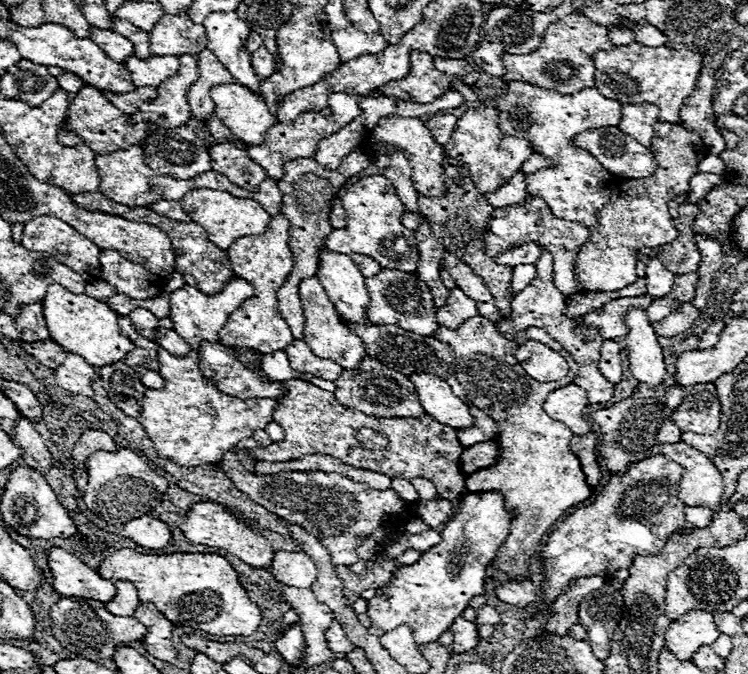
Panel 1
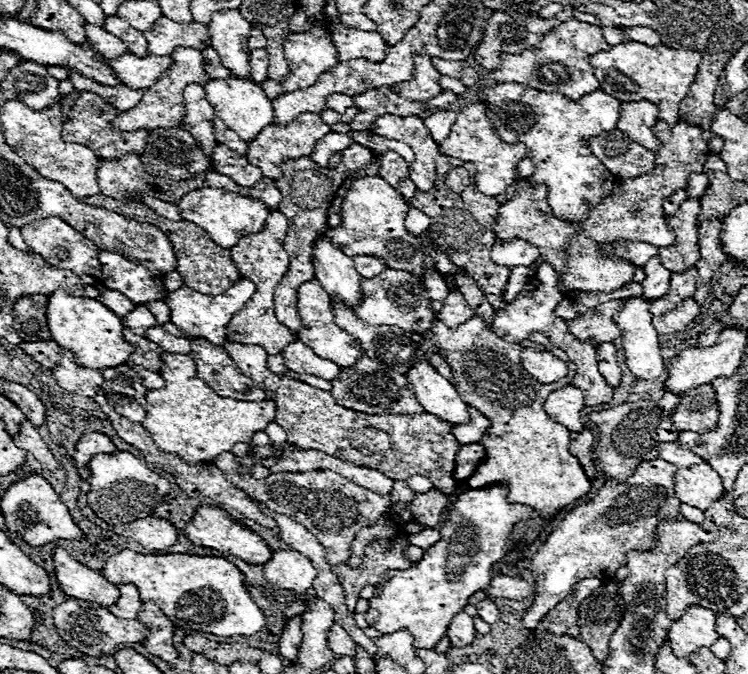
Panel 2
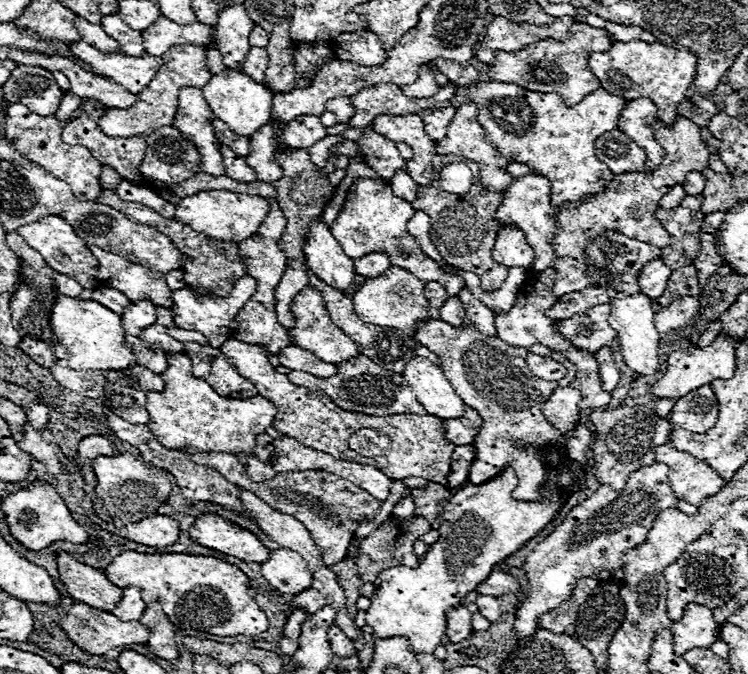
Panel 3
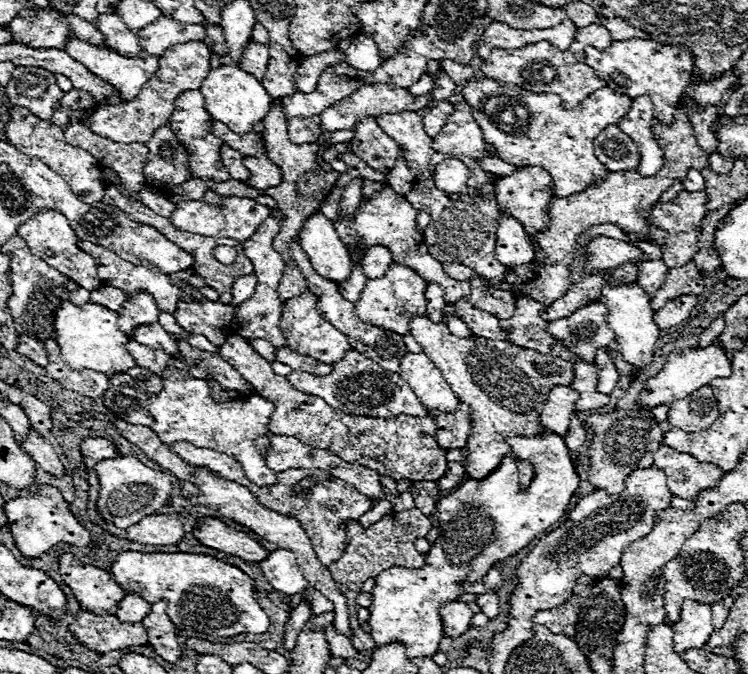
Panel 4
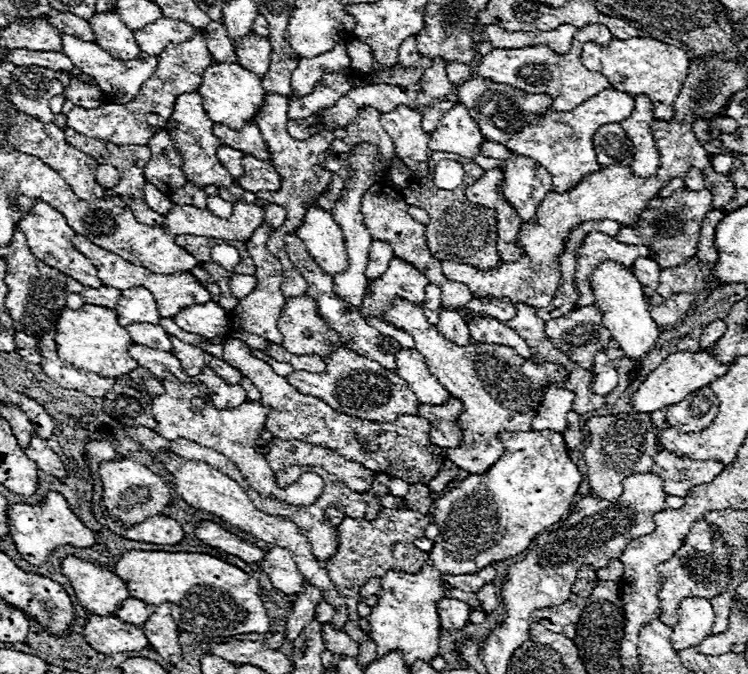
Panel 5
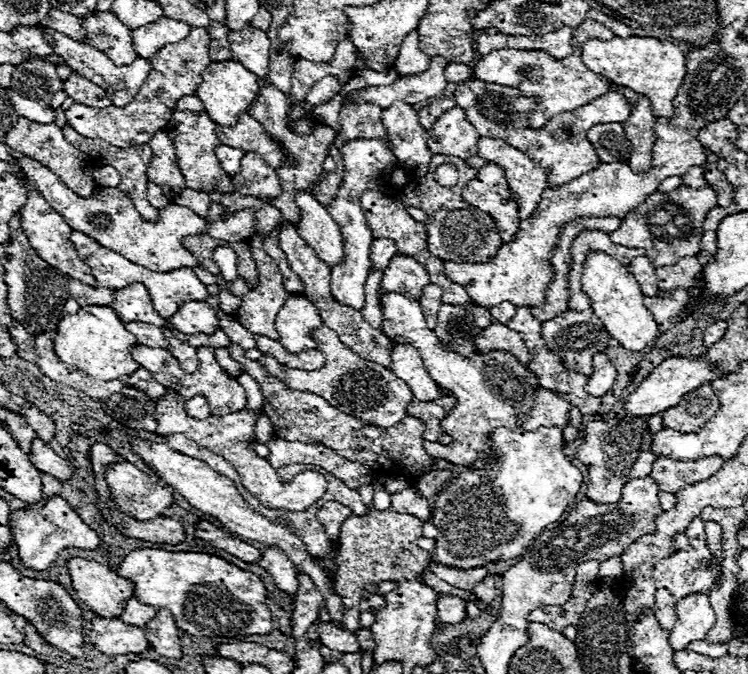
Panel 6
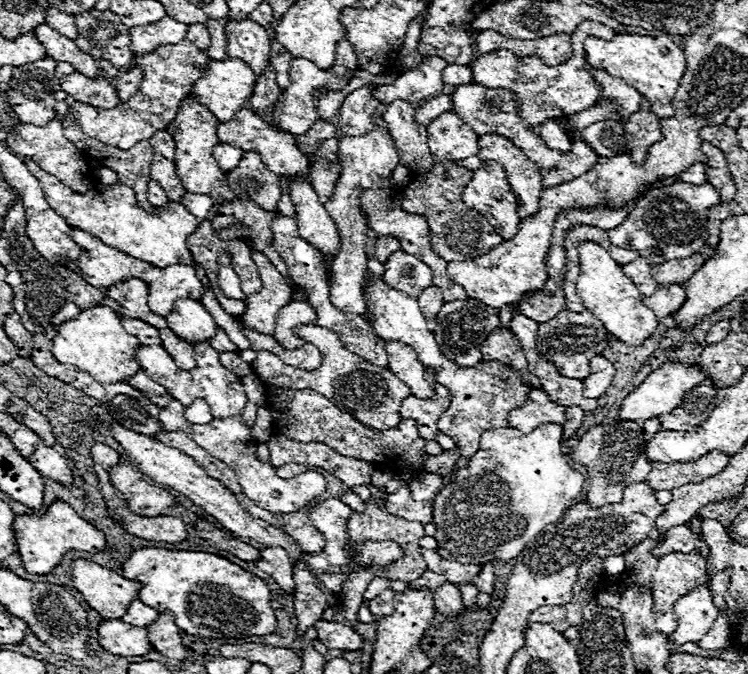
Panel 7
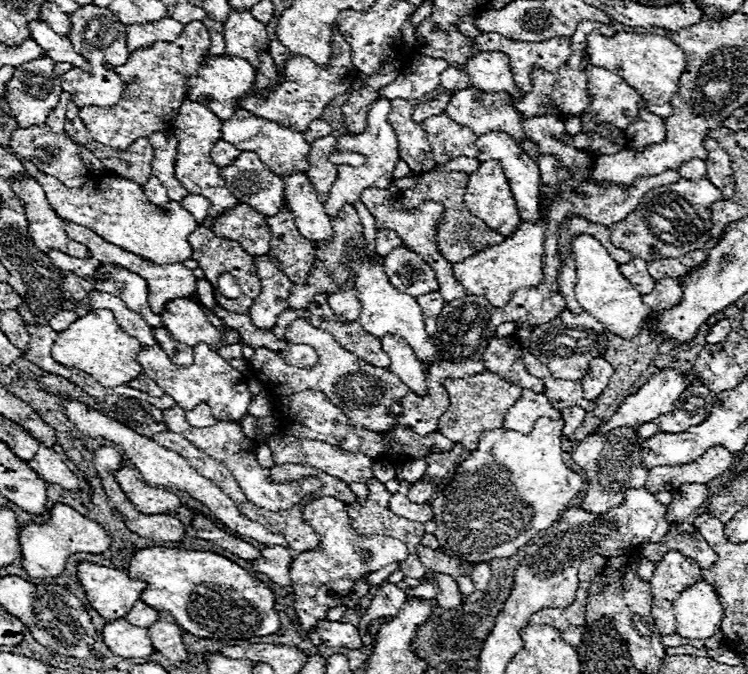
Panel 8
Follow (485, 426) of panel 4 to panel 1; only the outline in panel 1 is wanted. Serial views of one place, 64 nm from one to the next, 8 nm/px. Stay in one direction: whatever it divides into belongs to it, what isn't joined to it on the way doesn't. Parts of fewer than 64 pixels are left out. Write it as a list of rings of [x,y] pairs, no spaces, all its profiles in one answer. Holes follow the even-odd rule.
[[[484,316],[468,318],[458,330],[438,326],[434,334],[434,338],[440,338],[452,346],[456,378],[466,392],[466,400],[484,410],[490,418],[496,418],[500,426],[500,434],[494,438],[500,442],[498,460],[490,468],[480,468],[478,472],[470,474],[466,488],[470,492],[500,490],[504,494],[506,508],[516,510],[518,516],[512,520],[510,536],[492,562],[492,566],[510,574],[512,580],[528,578],[528,558],[536,552],[548,528],[564,514],[566,508],[584,502],[592,494],[578,456],[570,452],[572,432],[562,422],[552,420],[542,408],[546,396],[552,390],[572,384],[578,374],[578,364],[542,328],[530,327],[524,335],[526,339],[540,341],[564,357],[570,366],[568,376],[546,384],[530,378],[514,356],[518,348],[516,342],[506,340],[496,330],[496,324]]]

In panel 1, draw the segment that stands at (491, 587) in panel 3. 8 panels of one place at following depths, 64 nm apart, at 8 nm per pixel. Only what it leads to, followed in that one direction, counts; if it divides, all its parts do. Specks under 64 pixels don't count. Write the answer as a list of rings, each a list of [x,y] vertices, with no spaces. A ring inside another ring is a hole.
[[[508,580],[504,584],[498,584],[494,588],[496,596],[502,600],[502,602],[508,602],[512,606],[518,606],[518,608],[526,608],[528,604],[532,604],[536,600],[536,586],[528,580],[522,580],[522,582],[516,582],[516,580]]]

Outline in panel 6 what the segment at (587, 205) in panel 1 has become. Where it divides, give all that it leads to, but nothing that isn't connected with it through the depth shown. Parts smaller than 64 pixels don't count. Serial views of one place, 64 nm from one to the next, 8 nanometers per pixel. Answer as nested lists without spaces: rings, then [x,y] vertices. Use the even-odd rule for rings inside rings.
[[[468,80],[456,88],[454,100],[456,100],[456,106],[464,108],[468,122],[472,122],[472,126],[476,128],[476,132],[480,136],[502,138],[510,146],[514,146],[516,150],[528,154],[536,164],[546,168],[548,182],[552,188],[568,184],[570,180],[582,176],[584,172],[590,172],[598,166],[598,162],[600,162],[598,154],[586,138],[586,132],[594,124],[624,122],[632,110],[630,104],[626,102],[626,98],[622,98],[616,92],[608,92],[608,94],[596,98],[594,102],[574,110],[574,112],[556,114],[550,122],[546,122],[546,126],[542,126],[540,130],[532,130],[532,128],[528,128],[526,112],[536,106],[536,100],[518,96],[518,90],[514,90],[514,88],[486,84],[480,80]],[[522,116],[524,116],[524,126],[520,124]]]

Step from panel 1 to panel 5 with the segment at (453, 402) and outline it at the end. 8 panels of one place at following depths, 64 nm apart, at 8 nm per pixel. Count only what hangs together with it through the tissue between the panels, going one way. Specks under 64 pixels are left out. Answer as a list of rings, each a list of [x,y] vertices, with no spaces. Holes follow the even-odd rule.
[[[402,348],[396,354],[396,374],[410,384],[410,390],[422,404],[444,404],[450,398],[450,392],[436,380],[424,362],[424,356],[418,350]]]

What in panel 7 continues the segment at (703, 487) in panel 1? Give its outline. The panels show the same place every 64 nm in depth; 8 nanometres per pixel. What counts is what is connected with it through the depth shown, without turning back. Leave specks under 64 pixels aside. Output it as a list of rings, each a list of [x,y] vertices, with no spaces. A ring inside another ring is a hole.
[[[712,450],[712,454],[706,454],[704,458],[698,458],[696,462],[688,462],[688,464],[656,462],[652,464],[652,470],[646,480],[648,486],[652,486],[652,490],[674,490],[682,484],[694,484],[710,476],[716,476],[728,466],[728,462],[730,458],[720,450]]]

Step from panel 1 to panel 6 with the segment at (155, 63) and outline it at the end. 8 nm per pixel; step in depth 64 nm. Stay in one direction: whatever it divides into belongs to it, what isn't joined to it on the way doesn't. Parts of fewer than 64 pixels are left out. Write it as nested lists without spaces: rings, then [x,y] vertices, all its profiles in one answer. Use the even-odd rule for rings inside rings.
[[[42,28],[42,34],[44,38],[48,38],[48,42],[52,44],[54,48],[54,54],[60,54],[60,58],[64,58],[64,62],[78,74],[82,74],[84,78],[88,78],[90,82],[96,82],[98,86],[102,86],[108,96],[112,98],[114,106],[126,106],[140,90],[140,86],[144,84],[144,80],[148,78],[148,70],[152,70],[152,66],[148,64],[146,58],[136,58],[136,62],[128,64],[128,66],[116,66],[106,54],[102,54],[100,50],[92,48],[92,46],[86,46],[82,42],[76,42],[52,28]]]

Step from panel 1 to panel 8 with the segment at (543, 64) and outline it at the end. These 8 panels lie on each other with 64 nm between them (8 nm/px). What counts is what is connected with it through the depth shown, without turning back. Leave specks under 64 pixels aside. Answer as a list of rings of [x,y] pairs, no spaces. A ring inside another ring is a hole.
[[[584,20],[576,26],[574,34],[570,36],[570,48],[572,48],[572,54],[568,58],[568,62],[558,70],[558,72],[546,72],[546,70],[534,70],[532,72],[532,92],[528,92],[522,100],[518,100],[516,108],[522,116],[538,116],[538,114],[580,114],[588,104],[590,104],[590,98],[588,98],[588,76],[580,70],[580,60],[584,58],[584,48],[586,48],[586,38],[590,32],[598,30],[600,34],[606,34],[606,36],[612,36],[614,30],[608,26],[608,24],[602,24],[602,22],[590,22],[590,20]],[[496,52],[496,54],[476,54],[472,56],[464,66],[460,66],[468,78],[470,78],[470,86],[482,92],[510,92],[510,94],[518,94],[518,88],[514,86],[512,80],[512,72],[508,68],[508,58],[504,56],[504,52]]]

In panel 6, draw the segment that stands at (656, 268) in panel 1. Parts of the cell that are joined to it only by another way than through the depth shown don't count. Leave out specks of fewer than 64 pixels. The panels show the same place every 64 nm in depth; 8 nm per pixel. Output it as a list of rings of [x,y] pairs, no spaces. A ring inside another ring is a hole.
[[[646,256],[634,258],[628,264],[628,272],[632,272],[636,276],[636,280],[640,282],[642,294],[644,296],[656,296],[658,294],[658,284],[656,284],[656,274],[654,274],[654,266],[650,264],[650,260]]]

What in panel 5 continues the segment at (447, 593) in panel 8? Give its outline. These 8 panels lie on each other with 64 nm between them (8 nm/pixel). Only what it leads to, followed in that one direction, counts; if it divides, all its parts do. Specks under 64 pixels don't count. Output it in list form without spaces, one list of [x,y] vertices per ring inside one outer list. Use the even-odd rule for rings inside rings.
[[[442,598],[438,602],[438,618],[440,618],[442,628],[446,630],[462,628],[468,622],[468,616],[470,616],[470,606],[462,600]]]

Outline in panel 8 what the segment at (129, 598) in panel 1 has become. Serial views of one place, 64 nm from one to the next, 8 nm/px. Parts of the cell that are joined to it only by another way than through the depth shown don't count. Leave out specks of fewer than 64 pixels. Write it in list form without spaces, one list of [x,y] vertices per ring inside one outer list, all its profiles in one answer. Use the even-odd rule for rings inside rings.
[[[138,600],[138,602],[132,606],[132,610],[126,614],[126,620],[128,620],[128,622],[132,622],[132,624],[136,624],[136,626],[144,626],[144,628],[152,626],[152,622],[156,622],[156,618],[158,618],[158,610],[146,606],[142,600]]]

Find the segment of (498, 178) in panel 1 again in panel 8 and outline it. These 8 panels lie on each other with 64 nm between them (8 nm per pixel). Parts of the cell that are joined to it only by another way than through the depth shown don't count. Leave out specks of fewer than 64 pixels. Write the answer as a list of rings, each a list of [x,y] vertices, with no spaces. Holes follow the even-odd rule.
[[[446,114],[426,118],[420,126],[424,126],[424,132],[428,134],[434,162],[442,164],[458,156],[476,158],[478,154],[478,148],[474,144],[476,134],[470,128],[460,126],[458,122],[450,120]]]

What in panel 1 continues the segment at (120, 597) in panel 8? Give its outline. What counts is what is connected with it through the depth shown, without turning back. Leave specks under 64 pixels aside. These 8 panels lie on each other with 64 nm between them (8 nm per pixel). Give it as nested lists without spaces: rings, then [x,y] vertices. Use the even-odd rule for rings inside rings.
[[[50,548],[48,562],[52,570],[54,590],[62,596],[96,598],[98,602],[110,602],[116,596],[116,586],[102,578],[98,572],[82,564],[64,548]]]

